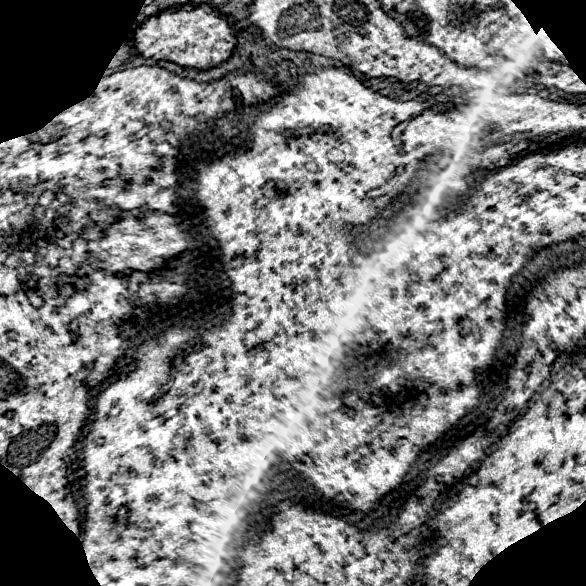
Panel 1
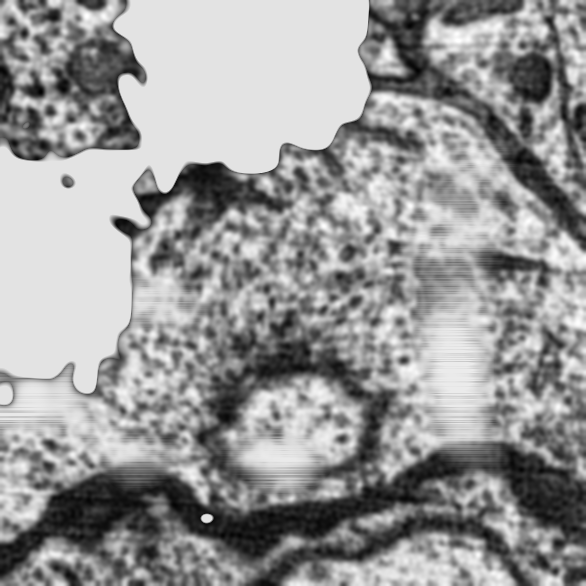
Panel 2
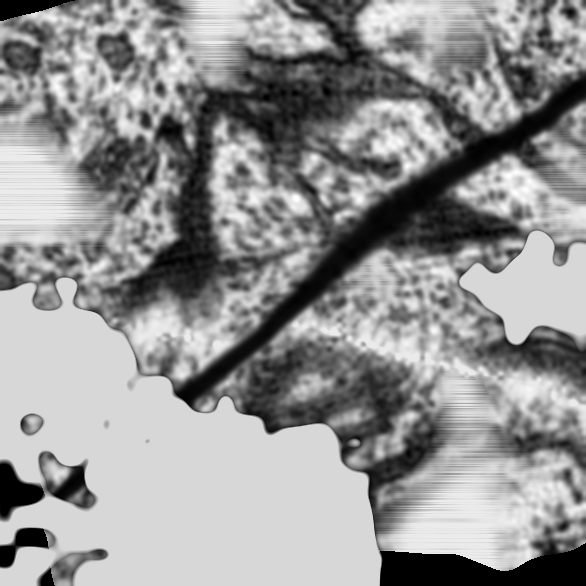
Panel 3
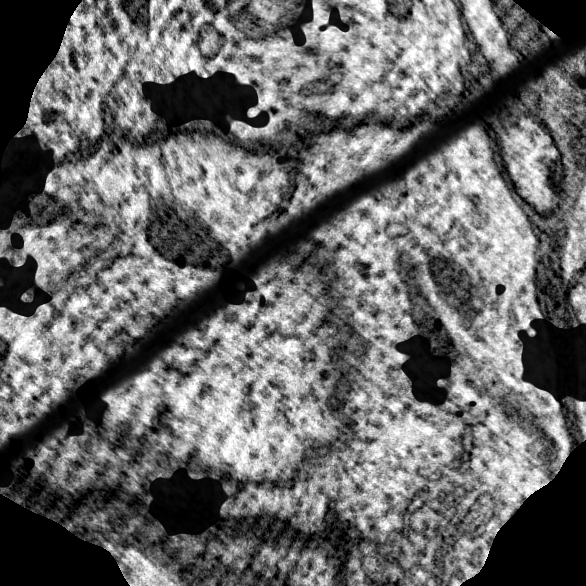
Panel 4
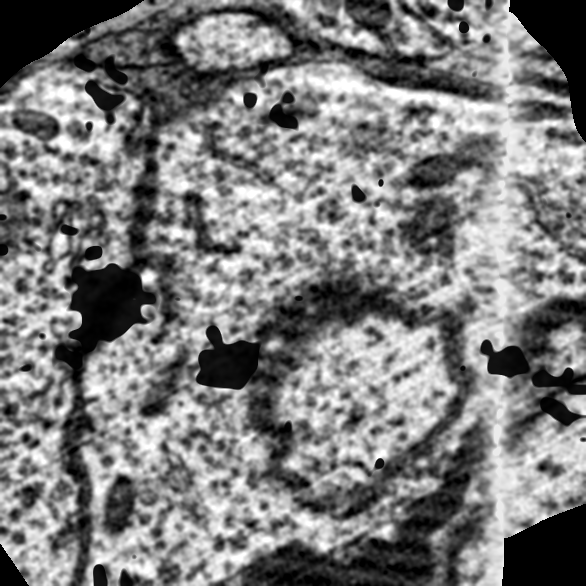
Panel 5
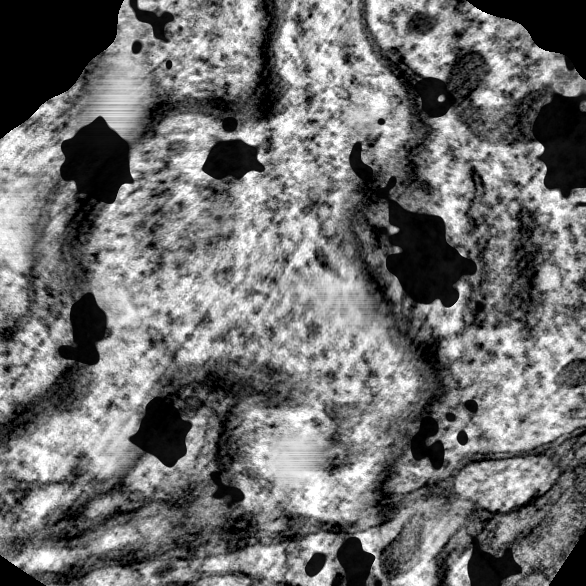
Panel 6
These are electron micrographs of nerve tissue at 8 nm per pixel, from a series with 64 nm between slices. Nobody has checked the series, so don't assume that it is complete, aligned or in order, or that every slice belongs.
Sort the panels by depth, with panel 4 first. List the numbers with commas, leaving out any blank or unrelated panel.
4, 5, 2, 3, 1, 6

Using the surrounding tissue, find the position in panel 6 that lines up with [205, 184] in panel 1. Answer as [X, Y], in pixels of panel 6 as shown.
[430, 379]

